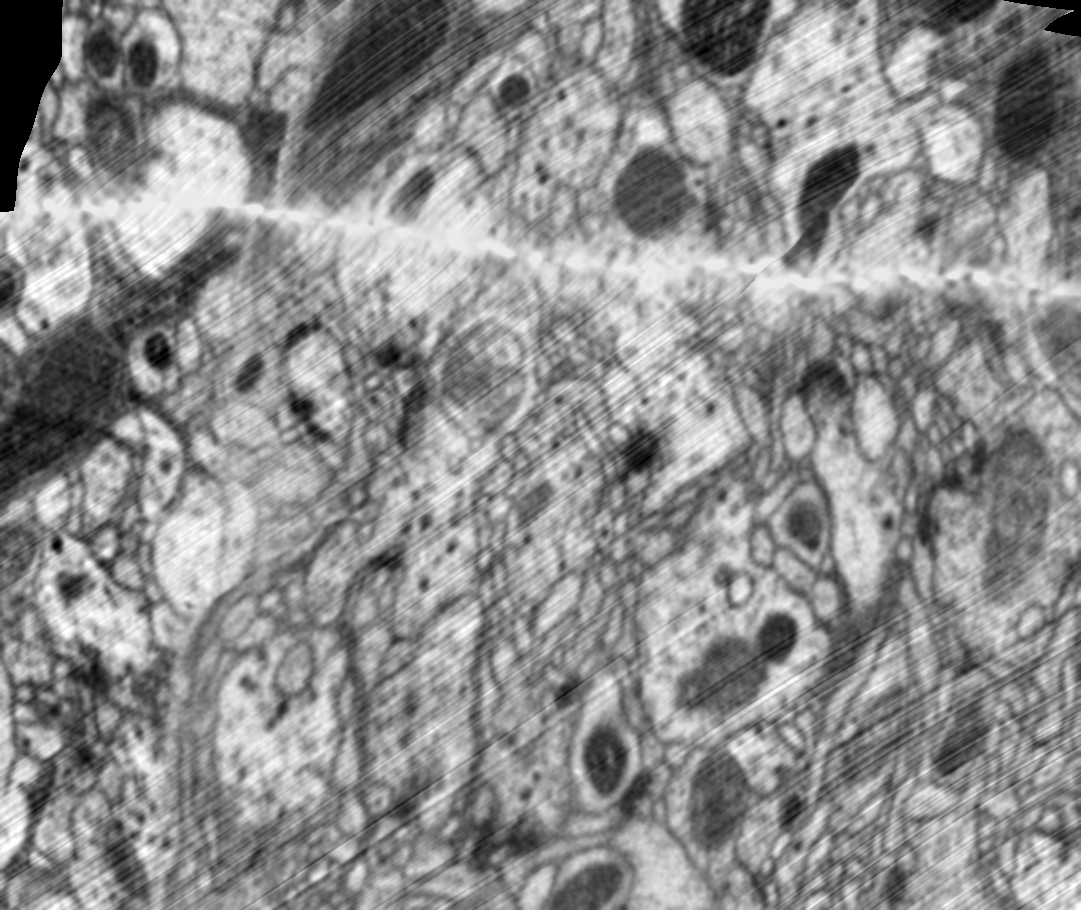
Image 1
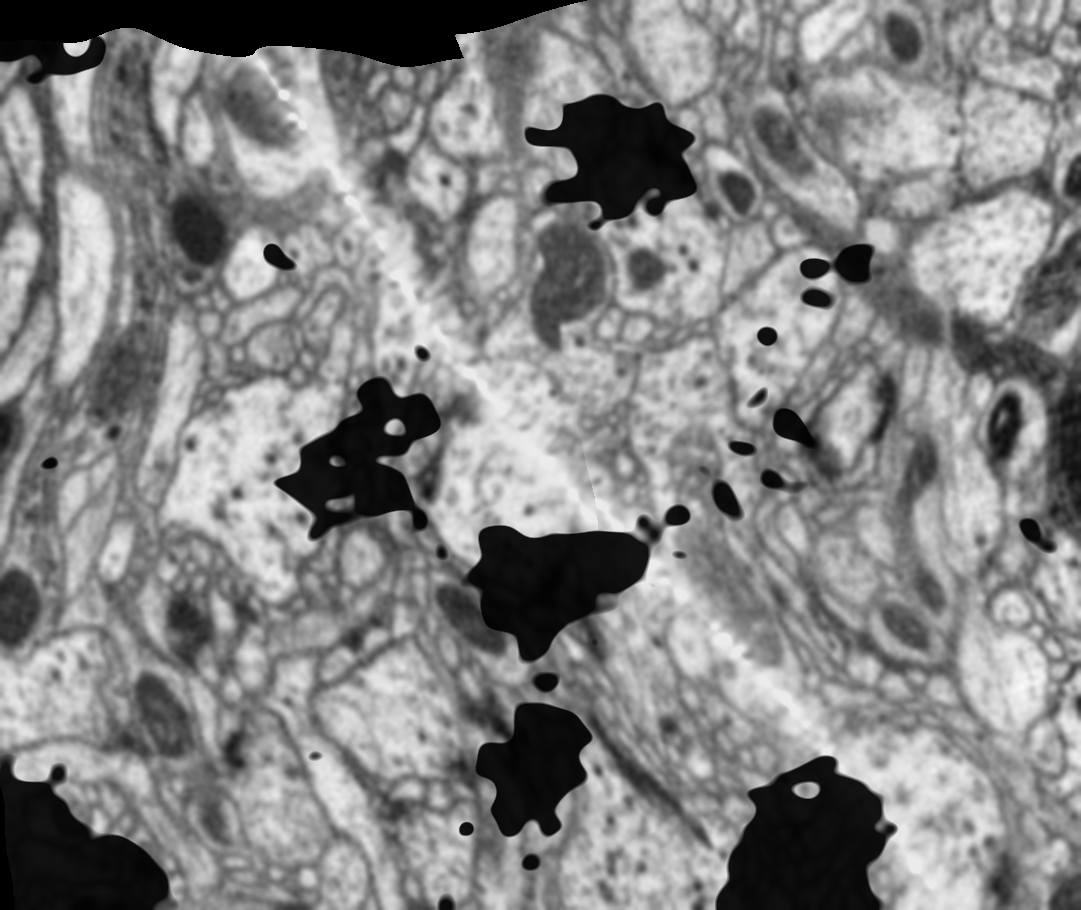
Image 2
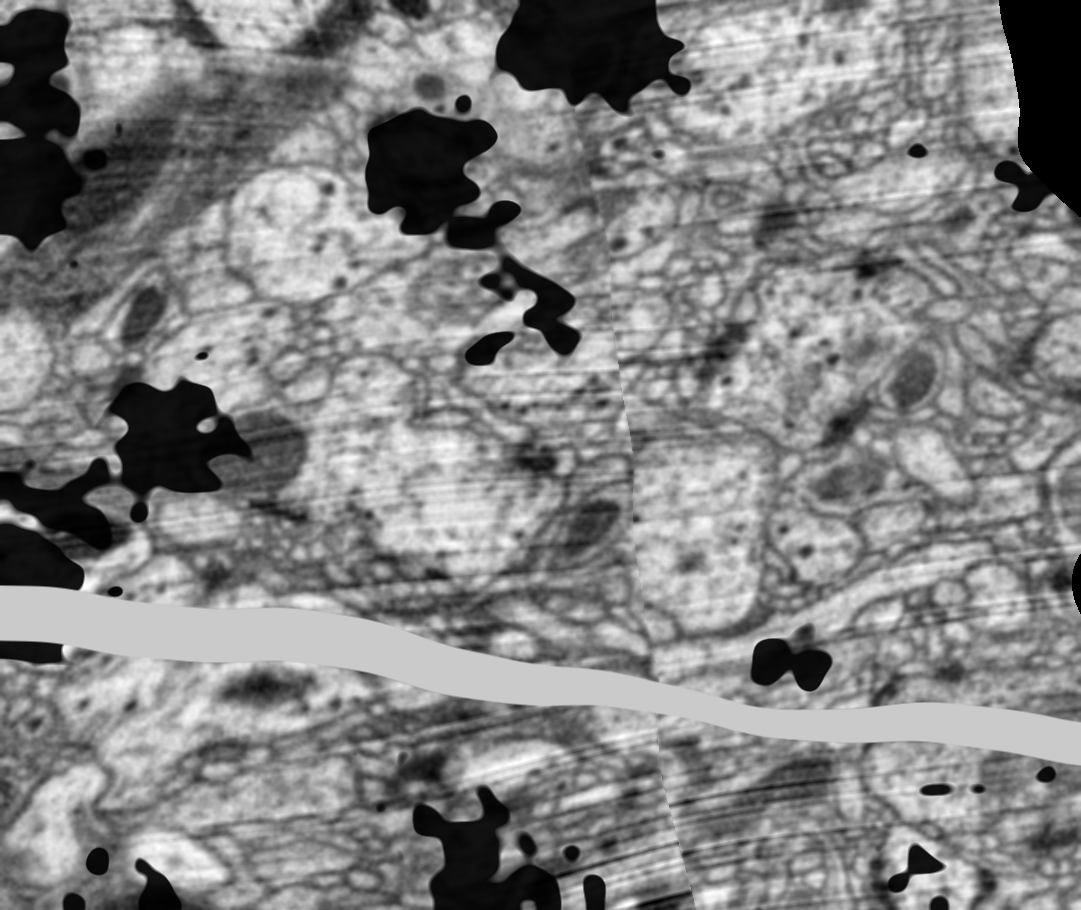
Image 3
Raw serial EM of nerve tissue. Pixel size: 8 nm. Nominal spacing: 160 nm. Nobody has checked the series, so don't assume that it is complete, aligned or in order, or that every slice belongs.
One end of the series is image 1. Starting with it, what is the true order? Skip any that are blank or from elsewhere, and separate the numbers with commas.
1, 3, 2

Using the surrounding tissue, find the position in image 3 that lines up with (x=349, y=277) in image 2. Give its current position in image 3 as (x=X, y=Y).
(x=215, y=773)

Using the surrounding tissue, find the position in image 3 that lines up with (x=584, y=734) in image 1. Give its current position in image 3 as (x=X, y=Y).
(x=769, y=367)

